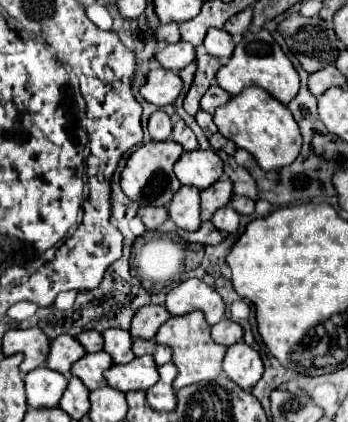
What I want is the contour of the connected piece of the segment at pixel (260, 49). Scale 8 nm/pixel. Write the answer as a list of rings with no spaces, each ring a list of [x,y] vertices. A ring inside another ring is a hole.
[[[262,29],[260,33],[248,31],[244,35],[244,39],[236,45],[230,61],[218,69],[216,81],[230,95],[238,95],[244,87],[252,87],[252,85],[262,87],[272,97],[282,101],[284,105],[288,105],[300,91],[300,77],[298,77],[294,65],[290,63],[290,59],[284,55],[282,47],[274,41],[274,37],[266,29]]]

